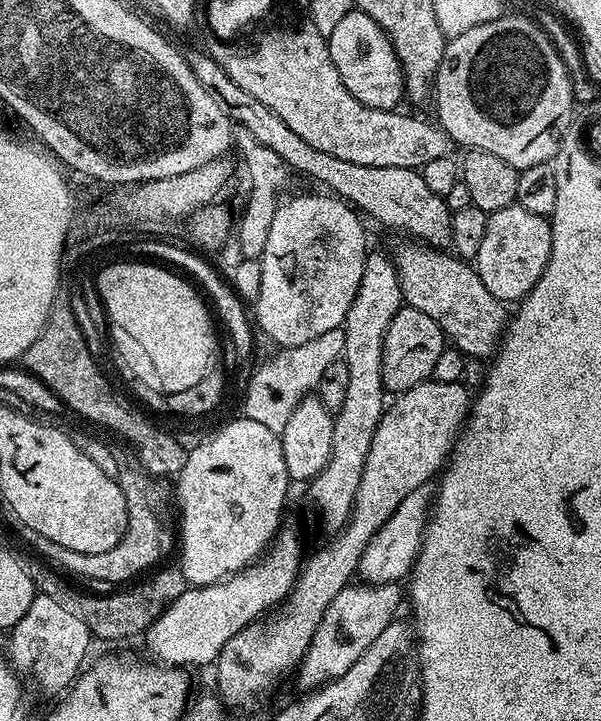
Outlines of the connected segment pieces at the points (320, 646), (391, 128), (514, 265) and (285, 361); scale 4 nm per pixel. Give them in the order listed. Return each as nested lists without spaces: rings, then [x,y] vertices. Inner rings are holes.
[[[352,582],[347,588],[341,590],[338,598],[326,606],[326,614],[322,614],[322,622],[318,622],[318,630],[314,630],[314,638],[310,646],[300,659],[295,669],[296,684],[300,690],[315,690],[327,684],[329,680],[336,680],[397,619],[396,611],[400,608],[400,596],[402,600],[402,588],[399,583],[394,584],[370,584],[367,582]]]
[[[304,22],[297,28],[278,28],[268,31],[266,38],[258,38],[253,44],[228,44],[225,40],[212,38],[208,40],[206,52],[238,86],[269,107],[290,126],[290,130],[294,130],[294,134],[298,134],[298,138],[310,142],[314,150],[334,154],[334,158],[342,158],[342,162],[358,162],[358,166],[398,166],[417,170],[424,168],[426,162],[453,155],[454,141],[439,123],[423,120],[420,116],[407,116],[401,110],[371,108],[358,102],[358,98],[342,86],[342,78],[338,78],[338,70],[334,70],[334,58],[330,58],[327,39],[311,22]]]
[[[514,203],[497,212],[488,213],[486,235],[474,261],[476,272],[494,298],[505,302],[519,302],[534,290],[538,278],[550,262],[552,226],[549,217],[533,214],[521,204]]]
[[[343,327],[326,330],[326,334],[310,342],[302,342],[302,346],[280,348],[276,352],[273,360],[260,365],[257,363],[253,367],[252,377],[246,381],[245,388],[248,389],[244,392],[243,415],[254,422],[262,422],[266,430],[279,434],[289,421],[290,414],[297,408],[298,402],[315,389],[323,371],[343,355]]]

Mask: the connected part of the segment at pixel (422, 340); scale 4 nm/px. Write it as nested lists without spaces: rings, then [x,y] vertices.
[[[401,306],[398,314],[386,330],[382,356],[382,382],[389,393],[399,394],[418,386],[423,380],[432,379],[434,365],[438,363],[438,354],[446,346],[444,331],[422,310]]]

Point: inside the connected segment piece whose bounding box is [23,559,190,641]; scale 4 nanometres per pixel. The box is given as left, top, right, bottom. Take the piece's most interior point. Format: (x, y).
(129, 611)

